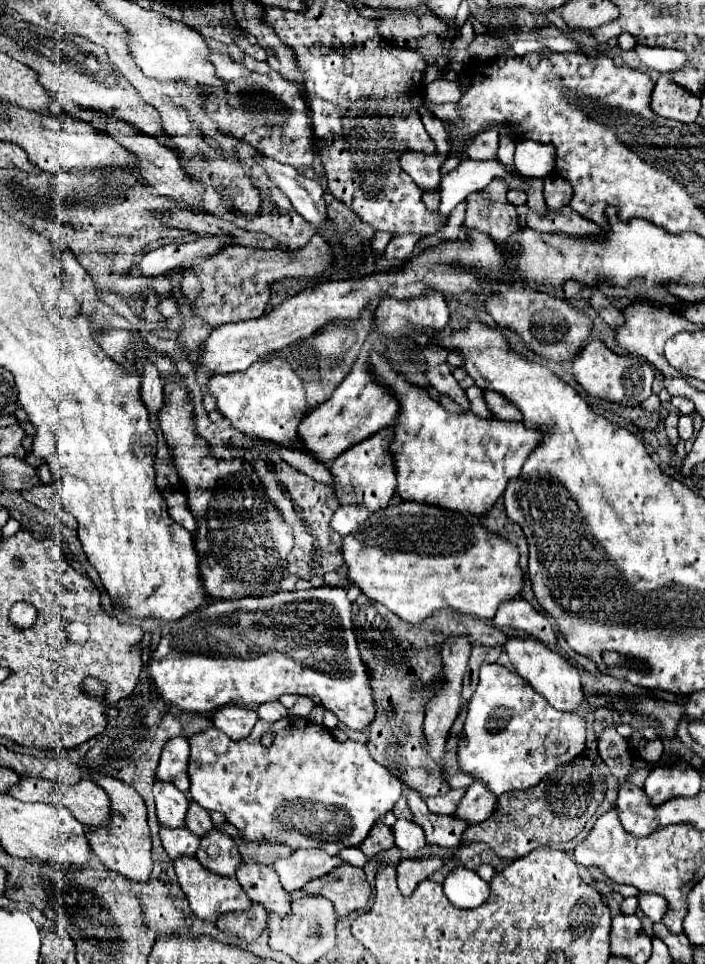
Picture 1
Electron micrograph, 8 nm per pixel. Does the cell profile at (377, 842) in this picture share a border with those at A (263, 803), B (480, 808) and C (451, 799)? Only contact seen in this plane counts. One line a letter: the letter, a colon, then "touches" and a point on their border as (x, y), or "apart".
A: touches (369, 831)
B: apart
C: apart

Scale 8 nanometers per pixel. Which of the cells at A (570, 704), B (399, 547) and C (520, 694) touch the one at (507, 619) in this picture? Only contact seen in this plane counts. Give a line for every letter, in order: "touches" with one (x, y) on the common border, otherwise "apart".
A: touches (539, 640)
B: touches (501, 603)
C: apart

